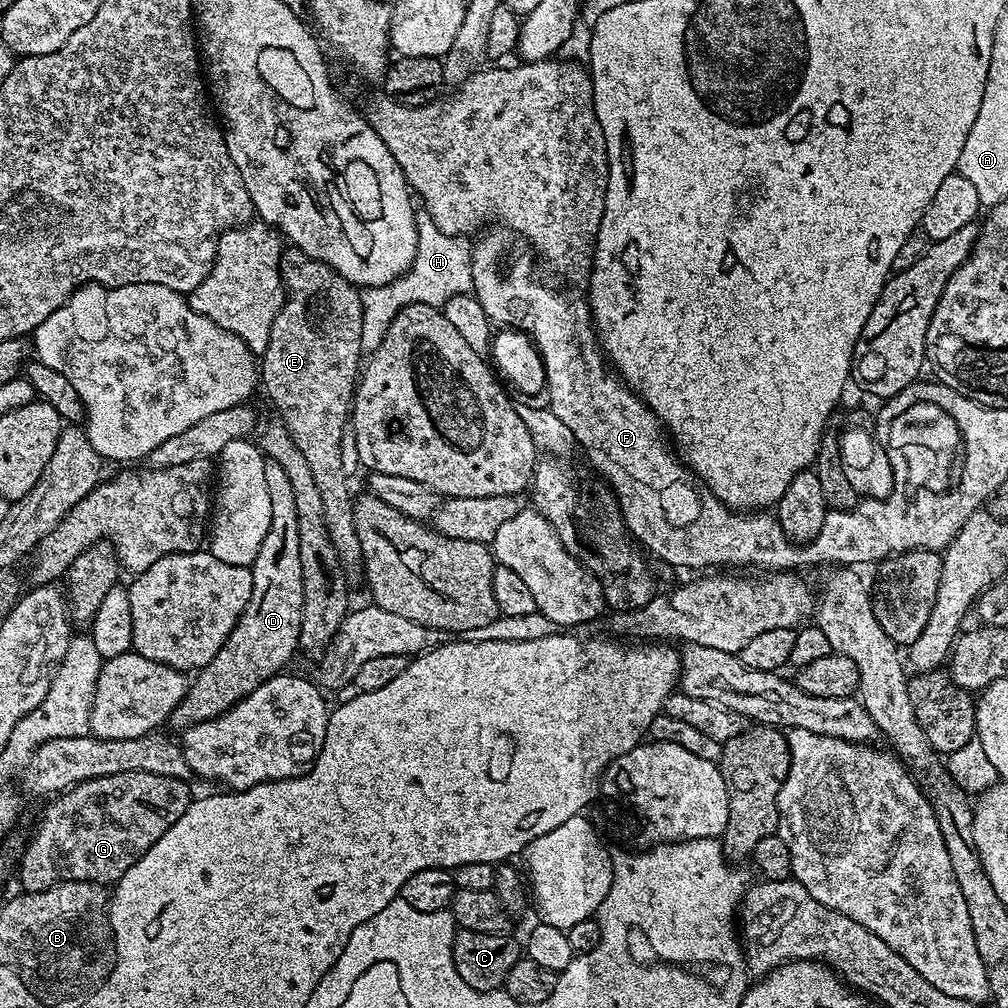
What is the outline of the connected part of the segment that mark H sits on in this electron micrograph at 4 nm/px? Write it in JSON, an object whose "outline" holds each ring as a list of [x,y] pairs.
{"outline":[[[419,211],[416,215],[418,246],[415,260],[402,276],[386,286],[366,287],[360,291],[363,312],[362,350],[370,354],[381,344],[381,338],[388,329],[389,322],[406,305],[430,305],[443,307],[451,297],[469,295],[473,286],[472,247],[465,236],[448,235],[435,226],[428,212]]]}

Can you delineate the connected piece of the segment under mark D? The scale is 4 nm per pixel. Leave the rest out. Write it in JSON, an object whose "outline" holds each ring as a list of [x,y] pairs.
{"outline":[[[265,459],[266,491],[270,494],[270,528],[262,538],[262,550],[250,565],[252,589],[250,602],[238,618],[230,638],[222,642],[222,650],[210,658],[206,667],[191,677],[188,692],[172,711],[171,726],[187,730],[193,724],[213,720],[246,698],[262,682],[281,675],[300,648],[302,626],[302,558],[298,558],[298,514],[294,507],[294,490],[286,470],[278,462]]]}

